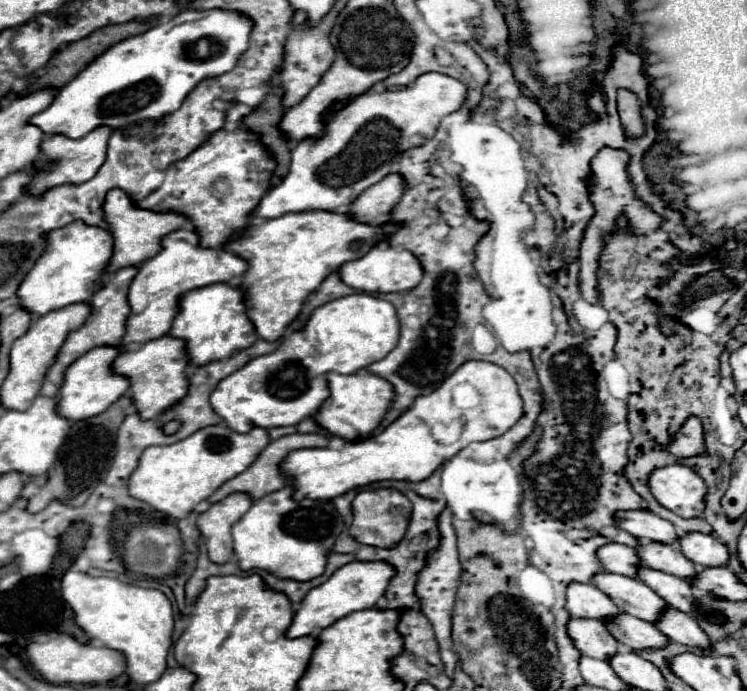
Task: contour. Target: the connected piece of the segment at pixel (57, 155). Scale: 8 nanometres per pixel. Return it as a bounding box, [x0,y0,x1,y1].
[29,126,113,194]

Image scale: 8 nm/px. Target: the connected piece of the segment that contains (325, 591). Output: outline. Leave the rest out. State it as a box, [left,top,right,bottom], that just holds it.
[287,560,395,638]

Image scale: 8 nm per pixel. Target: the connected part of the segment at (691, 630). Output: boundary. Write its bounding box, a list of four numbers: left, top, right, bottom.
[655,608,711,650]

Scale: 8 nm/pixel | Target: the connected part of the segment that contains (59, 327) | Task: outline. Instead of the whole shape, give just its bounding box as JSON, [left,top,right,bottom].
[1,302,91,410]

